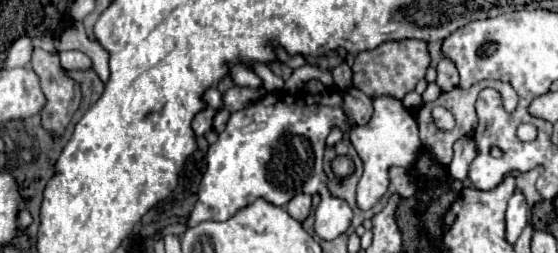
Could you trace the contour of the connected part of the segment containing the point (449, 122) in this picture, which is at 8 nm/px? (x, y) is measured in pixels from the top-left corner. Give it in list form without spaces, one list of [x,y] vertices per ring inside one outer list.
[[[444,107],[434,109],[434,119],[436,119],[438,127],[442,127],[442,131],[450,131],[450,127],[454,127],[454,117]]]

